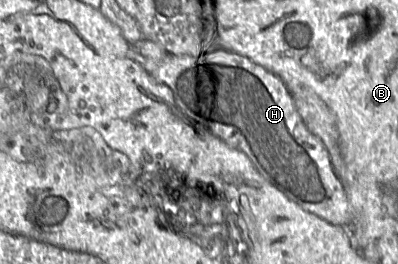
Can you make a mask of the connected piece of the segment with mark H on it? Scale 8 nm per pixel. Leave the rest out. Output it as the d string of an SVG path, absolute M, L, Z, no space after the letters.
M224 53L224 54L202 54L202 55L165 55L163 60L149 71L152 76L158 82L166 85L173 94L173 99L176 107L192 122L202 124L224 143L233 149L237 149L244 153L253 163L258 172L273 186L280 190L288 199L294 201L302 209L310 212L326 222L347 227L350 225L352 211L347 199L345 189L341 181L337 178L334 169L331 164L329 153L322 142L317 136L309 131L305 123L303 122L300 114L297 111L292 95L288 91L283 80L272 72L266 70L264 67L255 64L246 56L240 53Z

